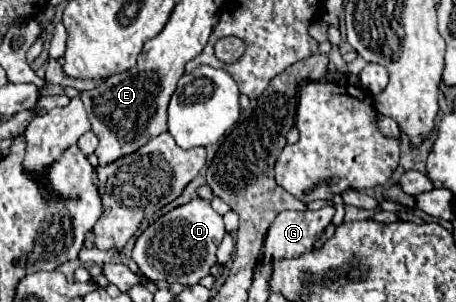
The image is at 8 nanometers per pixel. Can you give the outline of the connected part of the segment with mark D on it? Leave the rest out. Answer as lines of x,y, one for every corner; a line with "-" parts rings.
193,198
191,202
169,210
165,216
149,224
149,228
143,230
143,234
137,238
131,256
149,280
193,286
209,274
211,266
217,264
215,252
223,234
223,218
211,208
211,202
203,198

